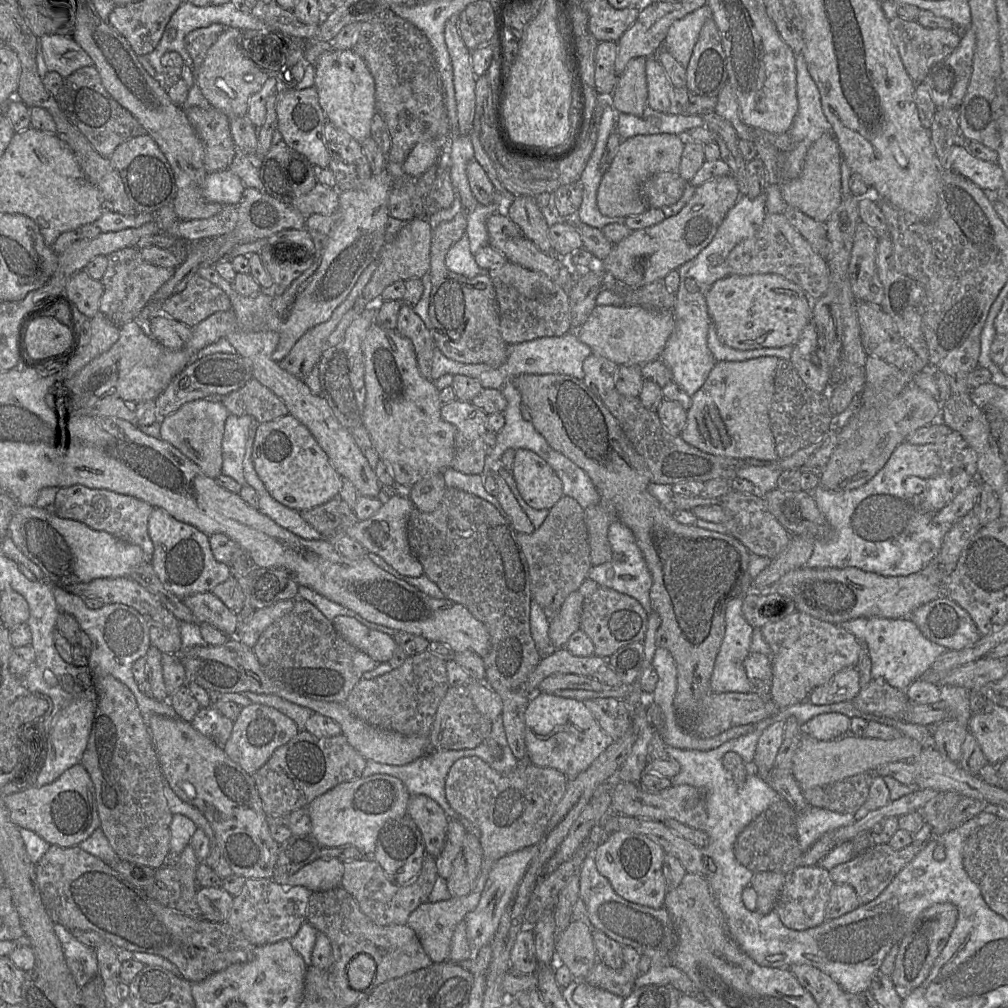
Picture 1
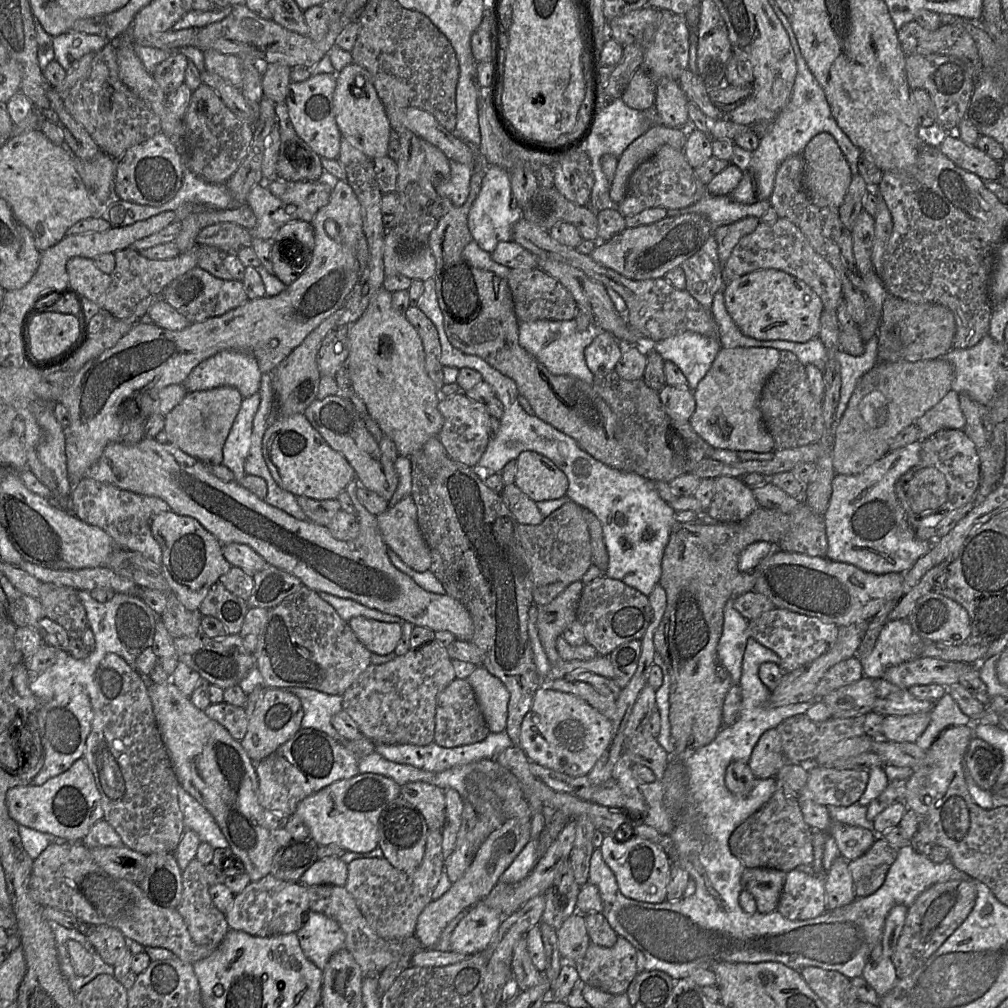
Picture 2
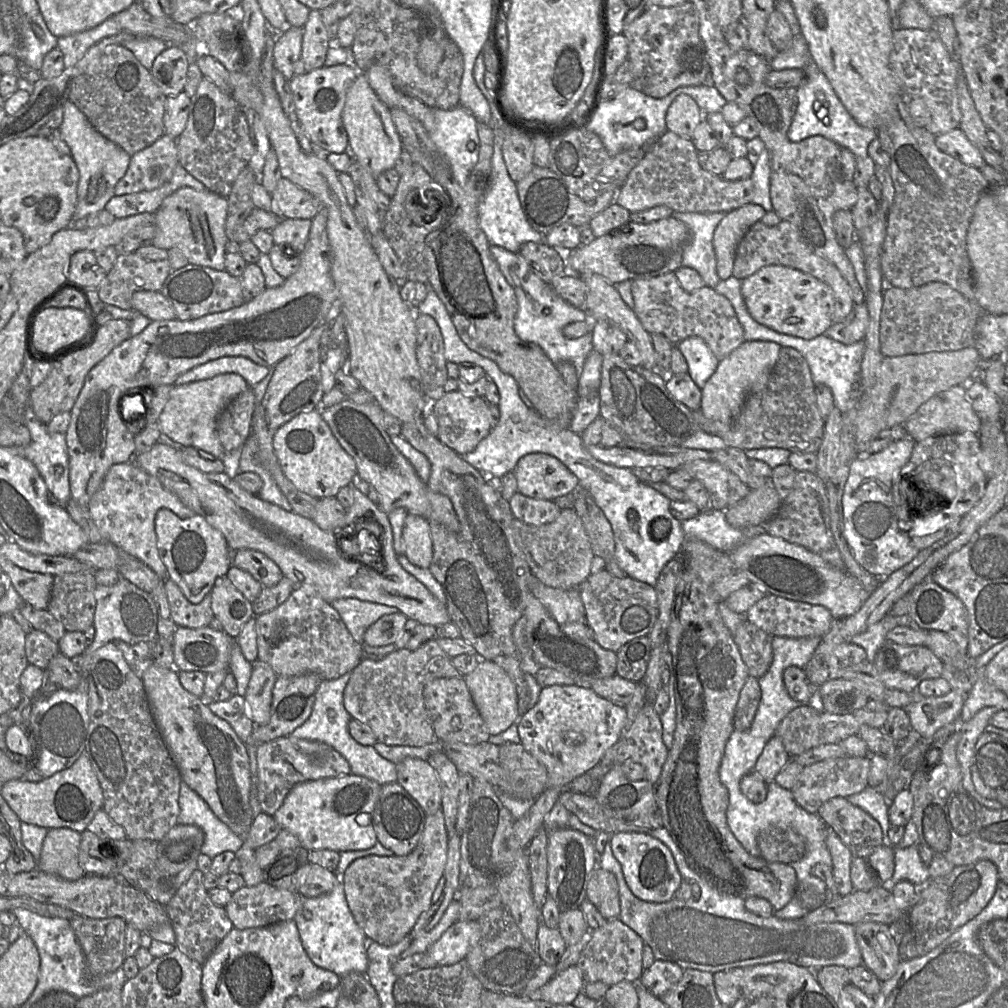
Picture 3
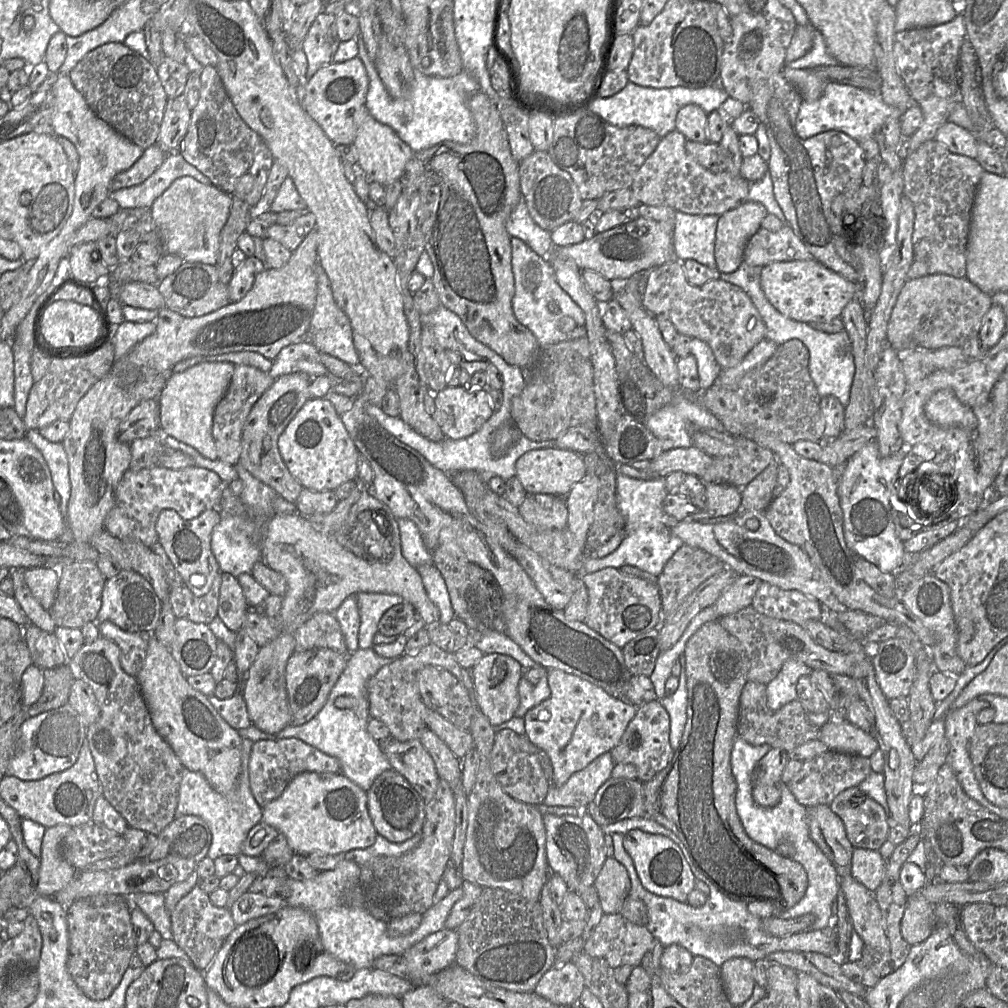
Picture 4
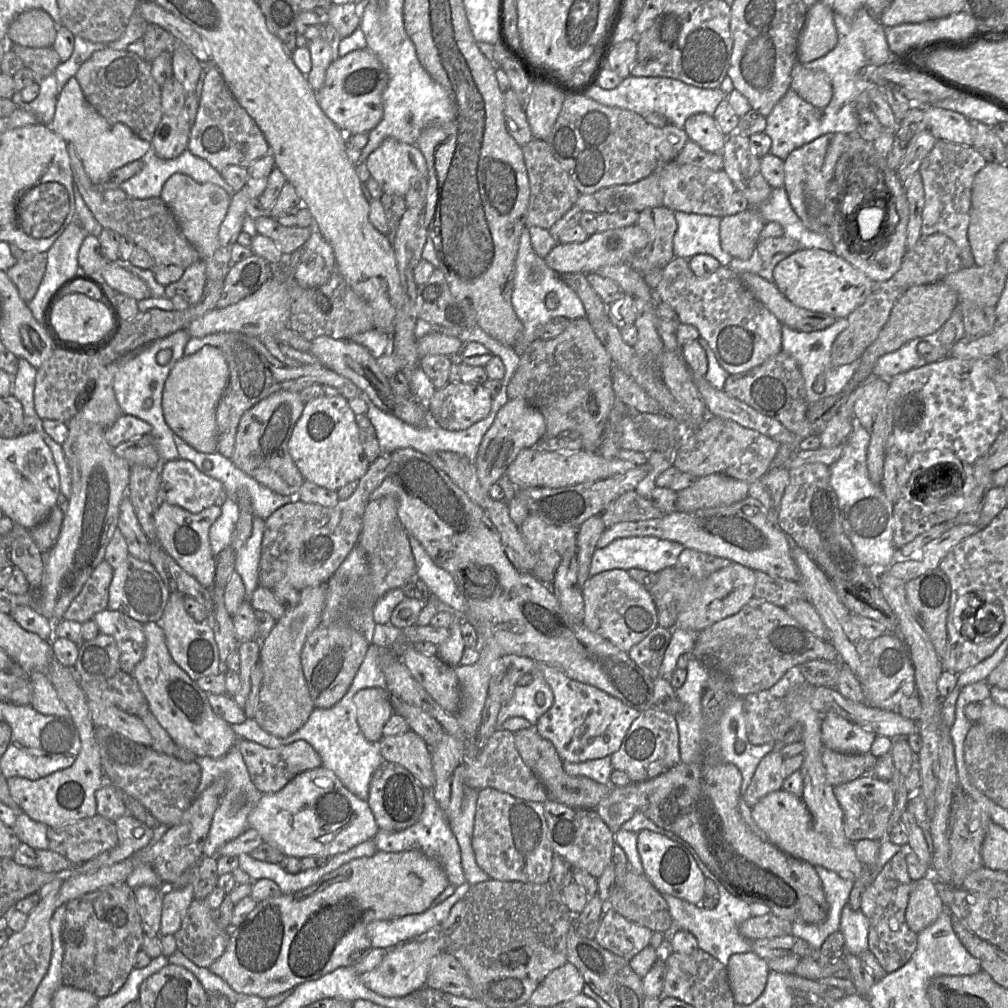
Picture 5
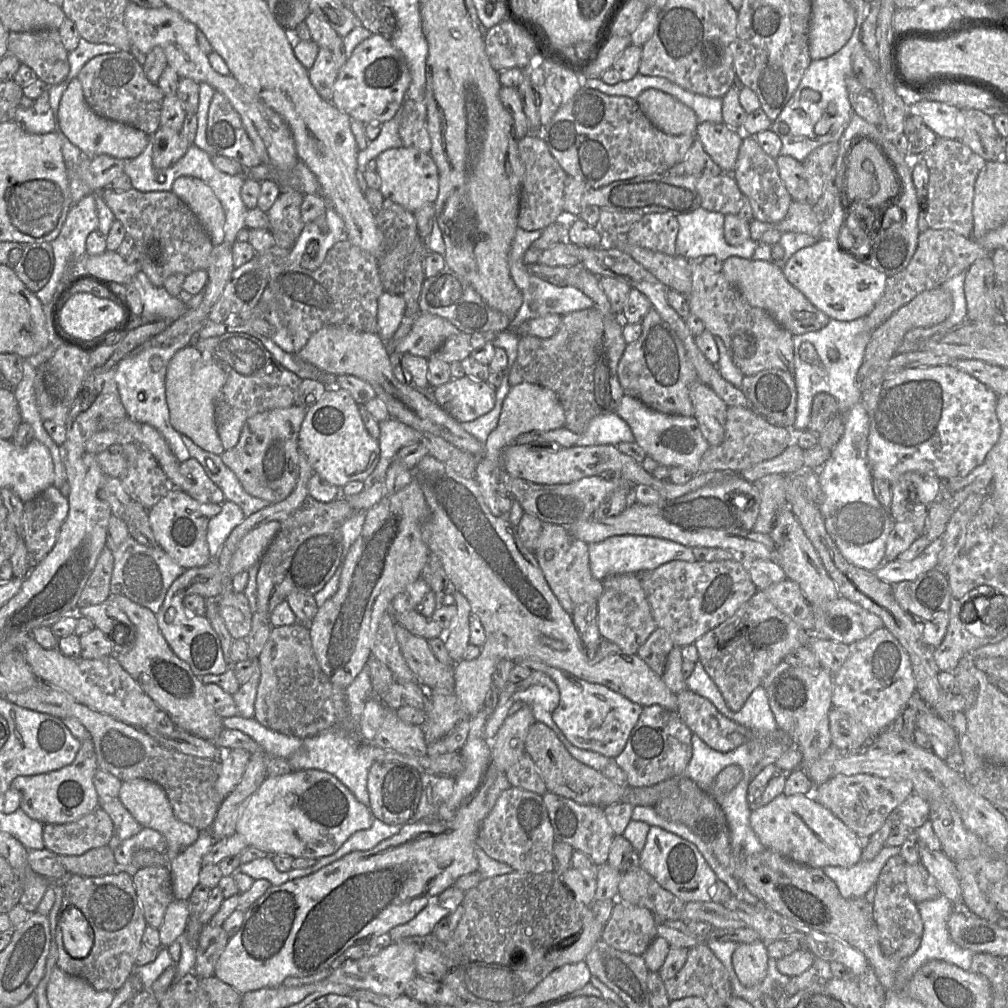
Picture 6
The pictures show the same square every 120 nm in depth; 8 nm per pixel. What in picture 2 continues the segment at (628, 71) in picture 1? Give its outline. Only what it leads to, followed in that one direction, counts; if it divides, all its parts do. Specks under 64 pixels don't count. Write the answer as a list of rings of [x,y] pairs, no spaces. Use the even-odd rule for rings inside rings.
[[[641,66],[635,71],[621,99],[632,109],[648,110],[654,105],[655,89],[655,79]]]

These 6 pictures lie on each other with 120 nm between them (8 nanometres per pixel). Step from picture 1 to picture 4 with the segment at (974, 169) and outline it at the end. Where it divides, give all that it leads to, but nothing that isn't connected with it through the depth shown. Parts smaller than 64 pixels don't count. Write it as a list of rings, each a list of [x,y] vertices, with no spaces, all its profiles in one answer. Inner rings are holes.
[[[945,122],[937,130],[934,139],[952,153],[977,158],[978,139],[976,135],[954,122]]]

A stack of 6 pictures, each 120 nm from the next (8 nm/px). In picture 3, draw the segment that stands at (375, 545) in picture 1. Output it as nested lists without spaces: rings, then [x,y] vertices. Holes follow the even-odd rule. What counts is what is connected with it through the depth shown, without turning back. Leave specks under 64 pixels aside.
[[[408,513],[403,526],[402,539],[407,559],[418,567],[429,568],[433,556],[429,521]]]

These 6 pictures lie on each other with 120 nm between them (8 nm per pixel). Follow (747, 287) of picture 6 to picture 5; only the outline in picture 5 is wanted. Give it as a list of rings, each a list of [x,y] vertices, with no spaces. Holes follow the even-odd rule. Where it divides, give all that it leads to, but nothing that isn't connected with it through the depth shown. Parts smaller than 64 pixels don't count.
[[[751,272],[740,274],[741,281],[753,295],[782,323],[790,328],[813,332],[823,330],[835,323],[837,318],[794,305],[774,284]]]

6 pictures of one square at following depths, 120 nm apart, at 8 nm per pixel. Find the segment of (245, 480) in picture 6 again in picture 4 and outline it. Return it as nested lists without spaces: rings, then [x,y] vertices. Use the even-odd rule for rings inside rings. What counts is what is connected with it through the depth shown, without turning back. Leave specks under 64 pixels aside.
[[[305,373],[285,374],[275,379],[252,407],[242,430],[239,463],[256,479],[270,486],[286,501],[296,503],[303,486],[291,475],[279,449],[278,439],[298,411],[311,399],[311,377]]]

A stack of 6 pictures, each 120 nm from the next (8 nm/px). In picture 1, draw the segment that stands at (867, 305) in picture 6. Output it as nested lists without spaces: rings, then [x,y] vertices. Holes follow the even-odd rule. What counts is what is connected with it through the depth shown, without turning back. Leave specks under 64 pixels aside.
[[[778,274],[728,275],[711,286],[706,302],[717,337],[738,350],[794,346],[812,320],[813,301],[801,287]]]

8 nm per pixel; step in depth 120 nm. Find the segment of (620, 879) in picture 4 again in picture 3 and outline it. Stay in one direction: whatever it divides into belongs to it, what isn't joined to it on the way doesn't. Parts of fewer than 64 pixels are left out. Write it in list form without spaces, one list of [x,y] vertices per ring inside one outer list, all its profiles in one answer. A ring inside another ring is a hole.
[[[599,866],[594,868],[586,889],[588,899],[605,919],[618,918],[620,901],[614,874]]]

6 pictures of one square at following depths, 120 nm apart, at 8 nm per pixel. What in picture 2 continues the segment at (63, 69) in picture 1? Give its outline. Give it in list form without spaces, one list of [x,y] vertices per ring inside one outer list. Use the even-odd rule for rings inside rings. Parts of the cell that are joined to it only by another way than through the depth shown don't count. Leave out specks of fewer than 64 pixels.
[[[66,32],[53,37],[54,59],[68,71],[76,67],[81,57],[89,52],[97,53],[109,40],[99,34]]]

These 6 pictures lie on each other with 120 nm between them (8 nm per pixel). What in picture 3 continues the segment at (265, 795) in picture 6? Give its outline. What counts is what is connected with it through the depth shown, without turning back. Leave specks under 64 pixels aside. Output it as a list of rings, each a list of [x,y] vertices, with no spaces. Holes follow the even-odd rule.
[[[355,774],[300,782],[289,791],[272,816],[282,829],[293,833],[307,850],[366,850],[378,841],[373,826],[373,813],[381,786]]]

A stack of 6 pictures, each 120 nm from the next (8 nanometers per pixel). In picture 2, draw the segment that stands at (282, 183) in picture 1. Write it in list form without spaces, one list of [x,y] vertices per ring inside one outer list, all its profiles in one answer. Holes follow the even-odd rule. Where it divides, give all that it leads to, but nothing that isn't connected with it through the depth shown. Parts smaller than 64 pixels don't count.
[[[285,101],[278,102],[275,111],[280,134],[277,178],[291,182],[324,180],[321,157],[297,135]]]

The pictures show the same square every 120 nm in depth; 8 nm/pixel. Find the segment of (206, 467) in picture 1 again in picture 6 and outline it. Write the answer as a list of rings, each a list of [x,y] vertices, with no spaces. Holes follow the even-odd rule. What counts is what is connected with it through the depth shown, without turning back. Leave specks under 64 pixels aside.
[[[188,345],[174,354],[169,361],[165,378],[171,425],[180,435],[186,435],[197,446],[216,455],[225,451],[217,431],[215,406],[226,381],[225,371],[211,359],[204,359],[194,345]]]

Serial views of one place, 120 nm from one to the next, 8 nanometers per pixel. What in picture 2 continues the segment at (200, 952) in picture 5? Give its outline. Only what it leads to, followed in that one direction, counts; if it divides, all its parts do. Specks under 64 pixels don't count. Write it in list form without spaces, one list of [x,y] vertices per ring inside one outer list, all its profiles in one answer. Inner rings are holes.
[[[193,859],[187,867],[181,871],[182,896],[178,907],[178,913],[183,918],[187,930],[194,943],[199,945],[219,945],[230,930],[225,913],[218,910],[209,894],[210,885],[204,875],[205,866],[197,859]]]

